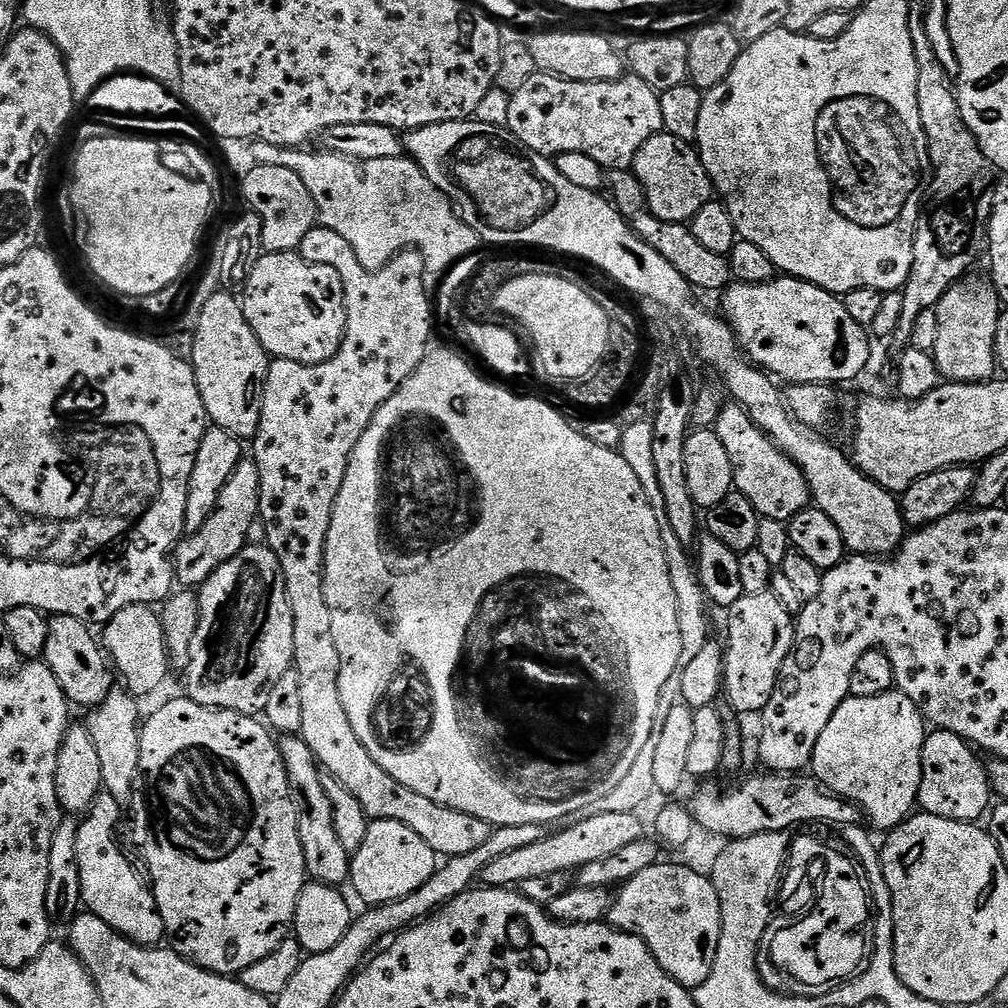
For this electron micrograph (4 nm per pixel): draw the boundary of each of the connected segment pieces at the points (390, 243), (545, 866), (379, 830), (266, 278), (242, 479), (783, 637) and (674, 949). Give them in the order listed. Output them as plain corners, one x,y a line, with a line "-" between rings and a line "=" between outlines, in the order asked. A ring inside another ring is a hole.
272,148
270,154
275,164
294,170
302,178
316,203
319,223
334,230
334,234
342,234
366,270
376,272
400,252
415,250
424,259
429,273
444,274
465,256
473,255
476,247
481,247
480,237
461,220
452,201
422,174
415,160
354,161
327,150
308,151
=
636,812
595,814
558,834
542,838
531,846
522,846
502,858
494,858
494,862
490,862
480,871
479,879
489,888
512,888
526,882
526,878
539,878
559,872
575,873
589,862
610,858
610,854
618,854
618,850
641,840
645,832
638,817
640,816
=
373,820
366,830
366,839
362,846
351,853
352,875
350,888
360,895
364,906
389,904
398,902
398,898
406,898
406,894
414,894
418,886
426,886
436,873
438,857
410,826
393,820
=
299,251
264,252
254,270
250,270
250,282
246,282
244,287
242,303
246,322
250,322
250,330
254,330
269,357
299,364
321,364
334,358
342,346
346,334
346,302
342,278
338,278
338,270
334,270
334,266
306,262
=
241,458
234,474
222,486
222,494
216,503
214,514
206,518
206,526
202,530
185,535
176,546
174,553
174,567
176,579
182,585
193,584
199,586
205,584
234,554
238,554
248,544
247,535
249,527
253,525
260,515
260,479
258,478
258,466
255,459
=
771,590
738,598
738,602
734,602
734,606
727,609
726,616
728,616
728,640
726,639
724,654
723,699
725,701
728,699
729,706
736,712
763,713
764,707
768,705
776,689
776,683
780,677
780,667
786,662
796,641
794,616
787,612
785,606
=
658,862
642,870
642,874
634,874
634,878
619,885
606,920
619,932
628,932
632,936
642,938
642,942
646,942
646,946
654,954
658,966
662,966
662,970
666,970
666,974
678,981
681,986
694,990
702,986
706,978
710,978
710,970
714,970
714,958
718,954
718,942
722,934
718,890
714,890
711,879
705,873
703,876
684,864
664,863

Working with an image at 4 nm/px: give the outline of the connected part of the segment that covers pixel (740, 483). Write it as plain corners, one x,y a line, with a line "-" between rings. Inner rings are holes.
735,402
725,403
720,409
714,431
722,438
726,454
732,463
732,483
754,506
761,518
774,518
785,522
792,520
804,508
809,507
810,493
802,470
782,452

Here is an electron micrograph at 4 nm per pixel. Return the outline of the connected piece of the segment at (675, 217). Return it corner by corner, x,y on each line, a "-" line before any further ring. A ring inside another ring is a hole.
660,132
638,150
634,171
648,199
647,211
662,222
688,224
698,210
713,199
712,180
706,174
706,166
702,166
699,152
693,145
682,142
682,138
674,138
668,132

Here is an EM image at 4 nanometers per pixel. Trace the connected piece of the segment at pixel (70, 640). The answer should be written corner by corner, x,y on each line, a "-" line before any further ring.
52,616
48,622
46,650
42,657
43,663
48,664
50,670
54,670
54,678
58,678
58,686
62,686
69,705
76,707
77,704
85,710
99,708
114,687
113,669
106,659
97,633
95,636
91,631
95,632
85,621
78,618

